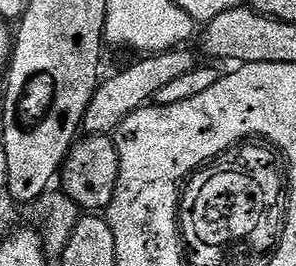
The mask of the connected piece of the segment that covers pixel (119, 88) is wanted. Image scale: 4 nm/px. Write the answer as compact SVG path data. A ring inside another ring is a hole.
M188 47L169 49L166 53L153 53L136 59L133 65L125 67L121 73L113 77L105 76L96 87L96 94L84 112L83 132L88 135L108 135L119 129L120 124L128 118L135 109L143 109L155 98L166 83L186 75L186 71L197 68L198 61Z

